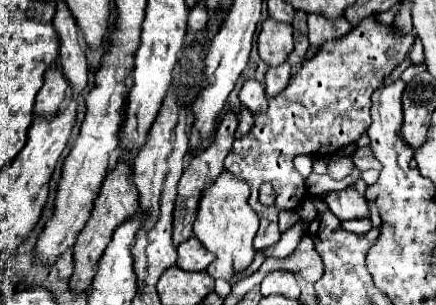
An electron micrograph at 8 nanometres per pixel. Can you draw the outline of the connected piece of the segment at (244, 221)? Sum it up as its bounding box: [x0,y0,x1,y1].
[193,169,259,279]

